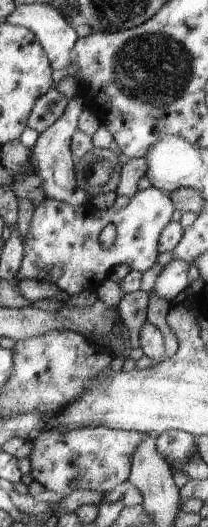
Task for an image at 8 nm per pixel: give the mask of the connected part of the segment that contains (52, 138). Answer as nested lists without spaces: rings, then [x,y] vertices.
[[[75,96],[67,106],[65,114],[50,126],[45,132],[40,133],[37,144],[31,151],[32,171],[42,180],[42,187],[47,199],[58,200],[73,206],[85,204],[91,200],[91,195],[79,188],[77,182],[76,163],[77,159],[72,153],[72,138],[78,131],[79,118],[83,114],[85,100],[83,97]]]

